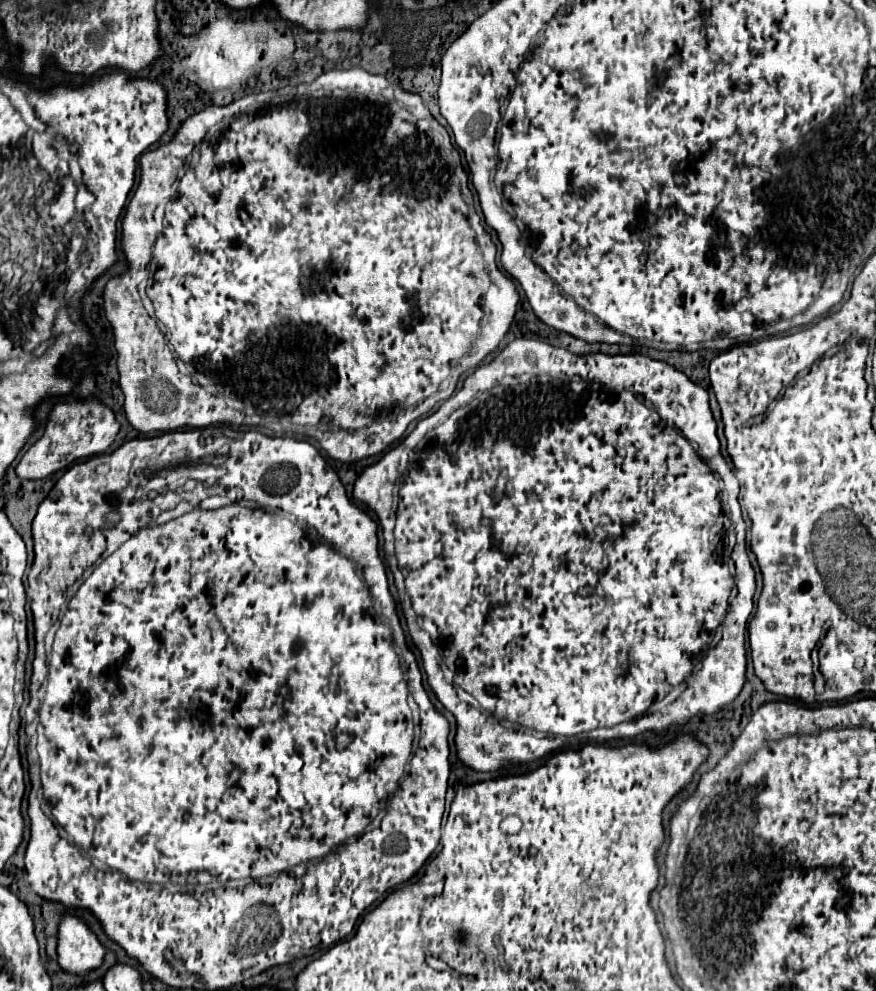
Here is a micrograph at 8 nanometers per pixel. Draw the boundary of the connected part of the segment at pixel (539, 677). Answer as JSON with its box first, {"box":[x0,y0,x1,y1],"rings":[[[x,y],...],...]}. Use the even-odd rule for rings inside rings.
{"box":[353,337,755,773],"rings":[[[522,337],[511,342],[511,345],[507,345],[491,363],[479,366],[473,375],[464,380],[463,387],[460,391],[446,400],[437,412],[419,421],[415,429],[407,436],[404,442],[401,443],[401,445],[404,444],[404,447],[415,448],[415,453],[409,455],[409,459],[415,459],[415,465],[409,467],[409,475],[407,475],[403,487],[399,489],[397,523],[395,523],[395,509],[393,509],[393,487],[395,487],[395,483],[397,483],[397,479],[399,479],[397,465],[399,465],[399,461],[401,461],[403,447],[399,445],[397,449],[387,451],[377,463],[373,463],[373,465],[369,465],[369,467],[365,467],[365,469],[361,471],[361,475],[359,475],[357,481],[355,481],[353,497],[355,497],[357,501],[365,503],[365,505],[367,505],[371,511],[375,511],[375,515],[379,517],[379,523],[381,523],[381,527],[383,527],[383,537],[385,537],[385,545],[383,545],[383,549],[385,549],[385,559],[387,564],[390,565],[388,567],[393,573],[395,585],[399,590],[399,586],[404,586],[405,581],[405,589],[407,589],[409,599],[411,599],[411,605],[413,605],[413,609],[415,609],[415,613],[417,613],[417,622],[415,620],[415,622],[410,625],[407,623],[409,634],[411,639],[413,639],[413,643],[417,645],[417,649],[421,651],[423,669],[425,669],[425,673],[427,673],[427,683],[431,685],[433,693],[437,693],[435,697],[439,699],[439,703],[441,703],[447,711],[451,711],[451,713],[455,715],[455,719],[457,719],[457,737],[455,737],[457,757],[459,757],[467,767],[471,767],[473,771],[489,771],[489,773],[495,773],[495,771],[501,771],[501,769],[507,769],[507,767],[513,767],[513,765],[529,765],[529,763],[533,763],[535,759],[541,759],[543,755],[549,755],[549,753],[553,753],[553,751],[557,751],[557,749],[563,749],[563,747],[567,745],[567,741],[565,741],[567,737],[581,737],[583,733],[591,733],[591,731],[603,729],[603,727],[611,729],[611,739],[613,739],[613,741],[615,741],[615,739],[633,739],[635,735],[643,735],[643,733],[647,733],[647,731],[651,731],[651,733],[655,733],[655,735],[661,735],[661,733],[671,731],[671,729],[673,729],[673,731],[681,731],[693,717],[715,715],[715,713],[719,713],[725,705],[729,705],[729,703],[739,695],[739,691],[741,691],[743,685],[745,685],[745,669],[747,669],[747,647],[745,647],[745,639],[747,639],[747,621],[749,621],[749,617],[751,617],[751,613],[753,613],[753,601],[751,601],[751,599],[753,599],[753,593],[755,593],[755,571],[751,569],[749,557],[747,557],[745,551],[743,551],[743,559],[741,559],[743,567],[741,567],[741,563],[737,565],[739,579],[735,579],[735,583],[737,583],[737,597],[735,597],[735,603],[729,603],[729,595],[731,595],[731,589],[733,589],[733,585],[735,585],[735,583],[733,583],[733,577],[731,577],[731,571],[729,571],[729,547],[727,547],[727,545],[729,545],[729,543],[727,543],[729,515],[727,515],[727,511],[725,511],[725,507],[723,507],[723,497],[721,497],[721,489],[719,489],[719,481],[715,479],[715,473],[719,475],[719,479],[723,479],[727,497],[731,497],[731,519],[735,519],[735,531],[745,531],[747,527],[745,527],[745,521],[741,519],[741,509],[739,509],[739,501],[737,501],[737,499],[739,499],[739,483],[737,483],[731,467],[727,465],[725,457],[723,457],[721,451],[719,451],[719,439],[717,439],[715,431],[717,431],[717,423],[715,423],[713,413],[711,413],[711,409],[709,409],[707,391],[705,391],[703,387],[695,385],[683,371],[667,365],[665,361],[655,361],[655,359],[649,359],[649,357],[645,357],[645,355],[605,355],[605,353],[573,355],[573,353],[569,353],[569,351],[565,351],[565,349],[551,347],[551,345],[543,341]],[[719,625],[723,625],[723,637],[721,637],[721,641],[719,641],[715,647],[709,647],[709,639],[713,639],[713,635],[715,635],[715,631],[717,631]],[[439,653],[441,653],[445,665],[455,673],[455,681],[453,681],[453,677],[447,675],[445,665],[443,665]],[[455,683],[457,683],[459,687],[463,687],[469,695],[473,695],[473,697],[479,701],[481,707],[473,707],[473,705],[461,701],[461,699],[457,697],[457,693],[455,693],[455,689],[457,689]],[[683,683],[685,683],[685,689],[683,689],[675,699],[669,699],[669,701],[667,701],[669,693],[671,693],[671,691],[677,691]]]}

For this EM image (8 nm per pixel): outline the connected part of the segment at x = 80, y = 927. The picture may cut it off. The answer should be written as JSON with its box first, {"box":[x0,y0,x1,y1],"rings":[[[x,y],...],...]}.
{"box":[59,913,105,975],"rings":[[[65,913],[59,923],[59,965],[69,973],[85,975],[101,965],[105,947],[83,917]]]}

